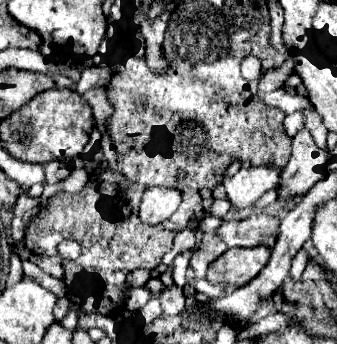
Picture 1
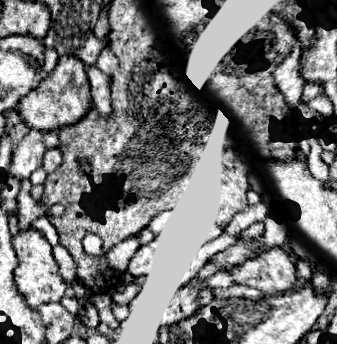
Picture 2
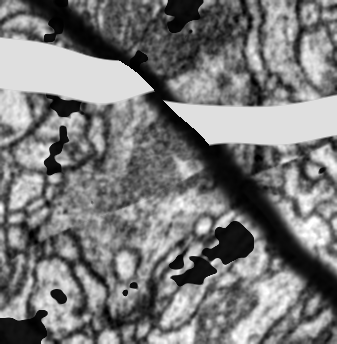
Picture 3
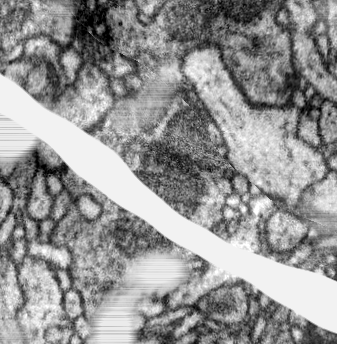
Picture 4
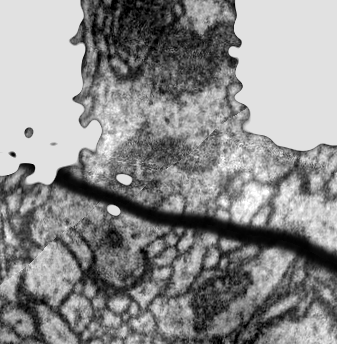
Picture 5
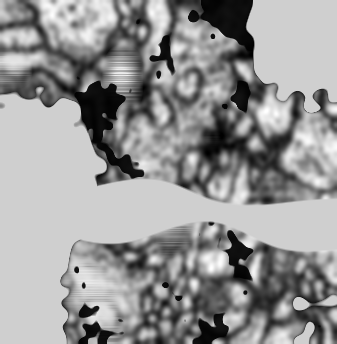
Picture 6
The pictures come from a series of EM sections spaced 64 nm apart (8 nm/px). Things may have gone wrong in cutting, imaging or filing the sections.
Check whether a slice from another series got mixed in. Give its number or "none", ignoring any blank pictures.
none

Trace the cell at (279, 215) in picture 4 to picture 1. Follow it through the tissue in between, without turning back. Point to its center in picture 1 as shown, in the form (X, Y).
(237, 267)

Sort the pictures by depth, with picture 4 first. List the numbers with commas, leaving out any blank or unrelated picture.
4, 2, 3, 5, 1, 6

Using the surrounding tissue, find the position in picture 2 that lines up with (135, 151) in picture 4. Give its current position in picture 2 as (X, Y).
(116, 145)

